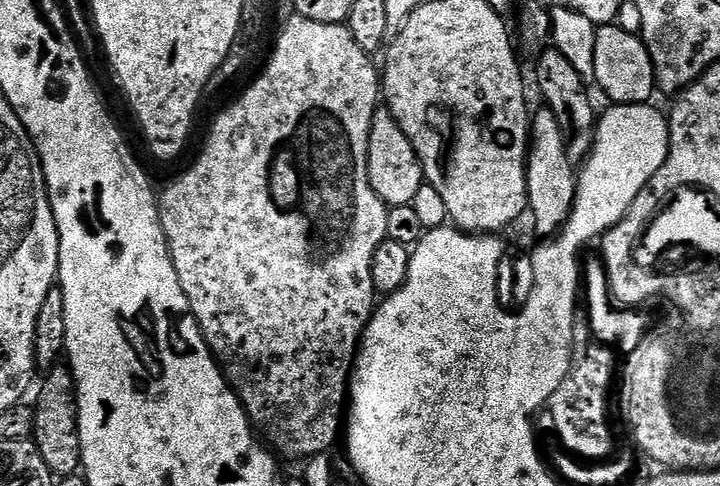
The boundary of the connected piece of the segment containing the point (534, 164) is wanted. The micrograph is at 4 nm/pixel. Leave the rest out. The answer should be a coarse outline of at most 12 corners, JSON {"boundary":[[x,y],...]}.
{"boundary":[[561,117],[530,124],[528,203],[544,238],[576,207],[578,172]]}

